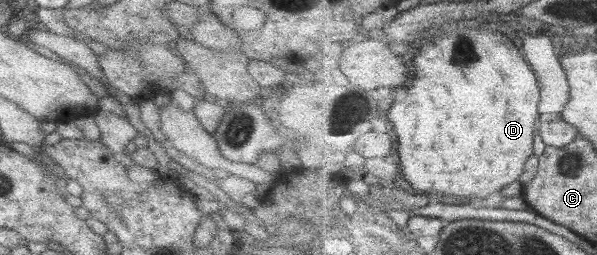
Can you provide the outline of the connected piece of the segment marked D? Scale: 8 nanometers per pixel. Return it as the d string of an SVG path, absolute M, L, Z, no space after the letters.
M485 22L477 27L462 25L453 29L446 29L429 35L416 47L416 56L413 60L414 85L410 89L403 91L402 97L398 96L392 107L387 112L388 118L393 123L394 131L399 142L398 164L400 165L401 177L405 179L413 189L420 194L441 193L441 195L452 195L458 197L460 201L470 201L470 199L486 199L498 191L502 191L507 185L512 185L523 176L528 160L535 154L535 137L538 132L538 122L541 113L538 113L540 105L540 84L536 72L528 63L526 57L520 55L518 47L504 36L504 34L493 32L485 27Z

